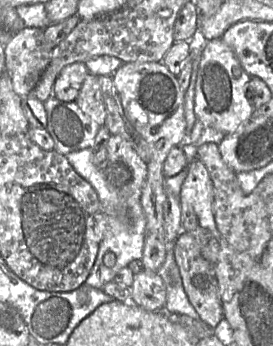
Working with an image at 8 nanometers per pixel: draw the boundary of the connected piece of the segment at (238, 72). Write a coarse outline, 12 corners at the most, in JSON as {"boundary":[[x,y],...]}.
{"boundary":[[221,38],[204,45],[194,113],[225,135],[252,117],[251,76]]}

